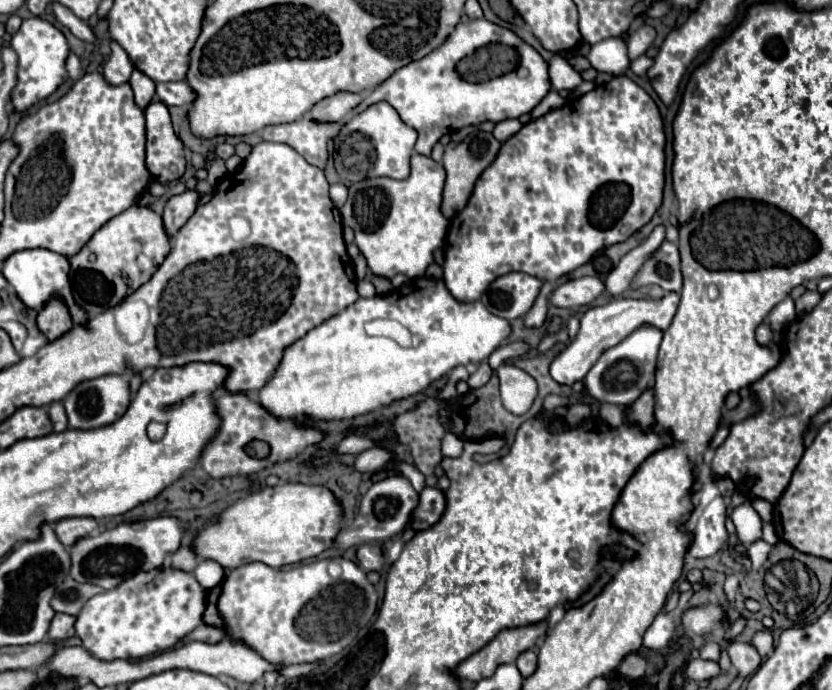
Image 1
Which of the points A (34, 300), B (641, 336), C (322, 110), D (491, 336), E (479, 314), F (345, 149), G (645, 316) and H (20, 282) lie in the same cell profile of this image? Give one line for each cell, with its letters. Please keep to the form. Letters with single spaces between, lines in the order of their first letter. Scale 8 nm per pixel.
A H
B
C
D E
F
G

